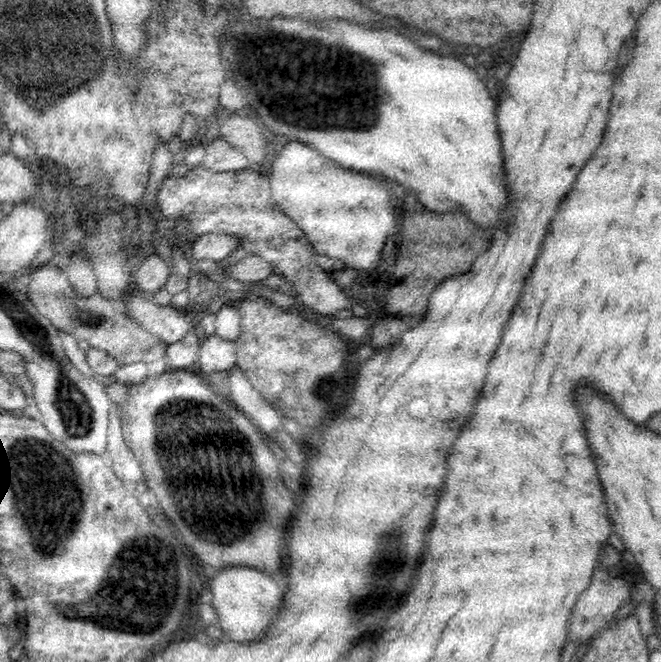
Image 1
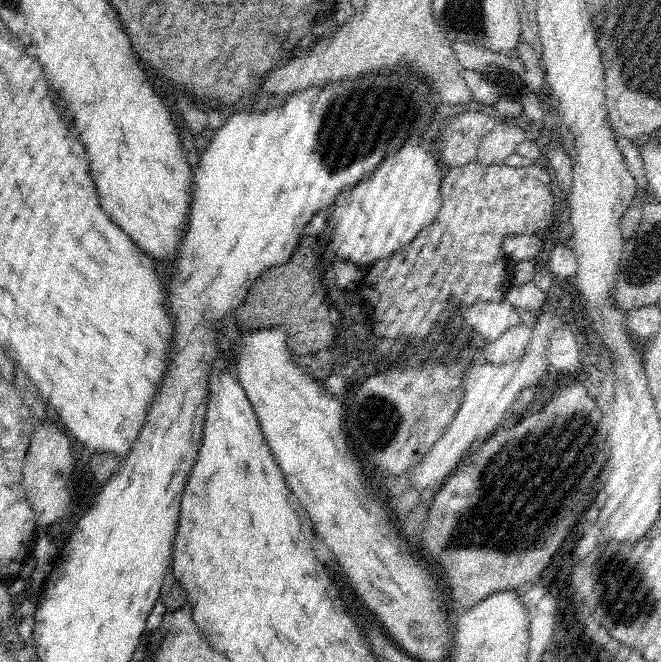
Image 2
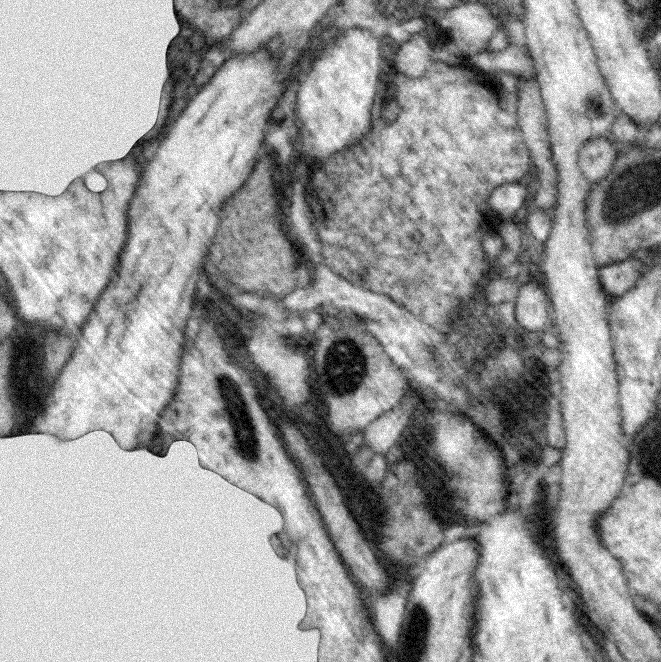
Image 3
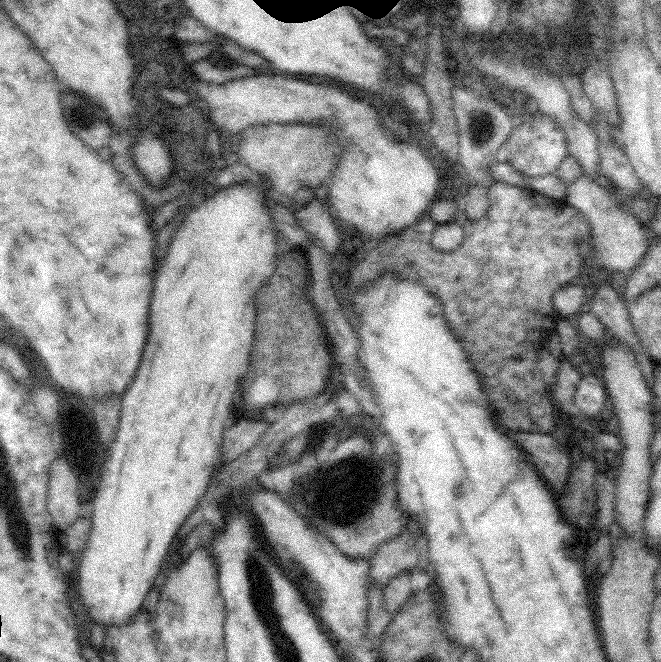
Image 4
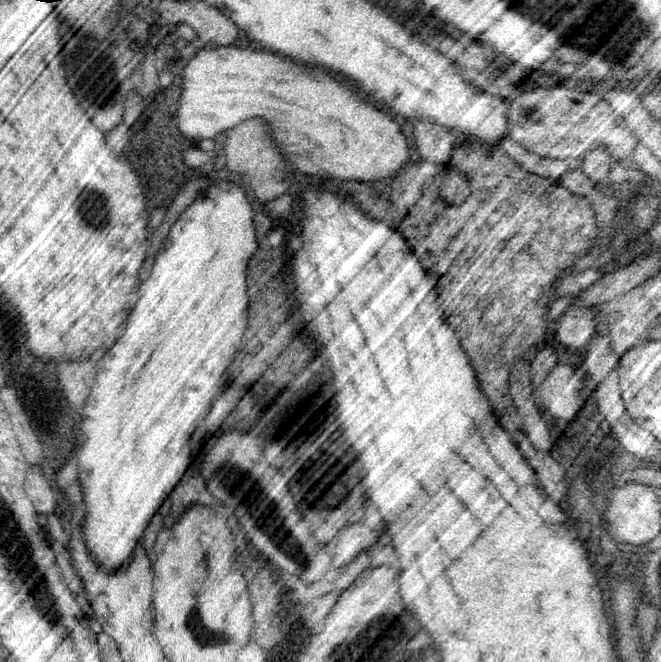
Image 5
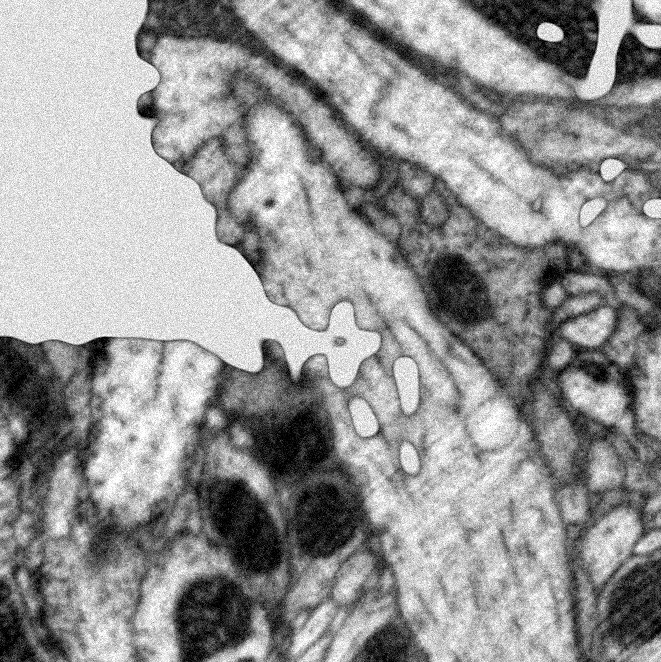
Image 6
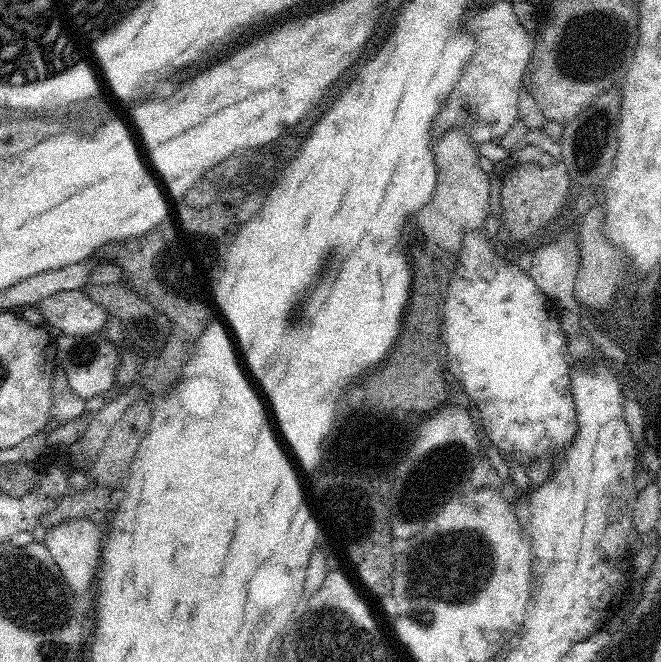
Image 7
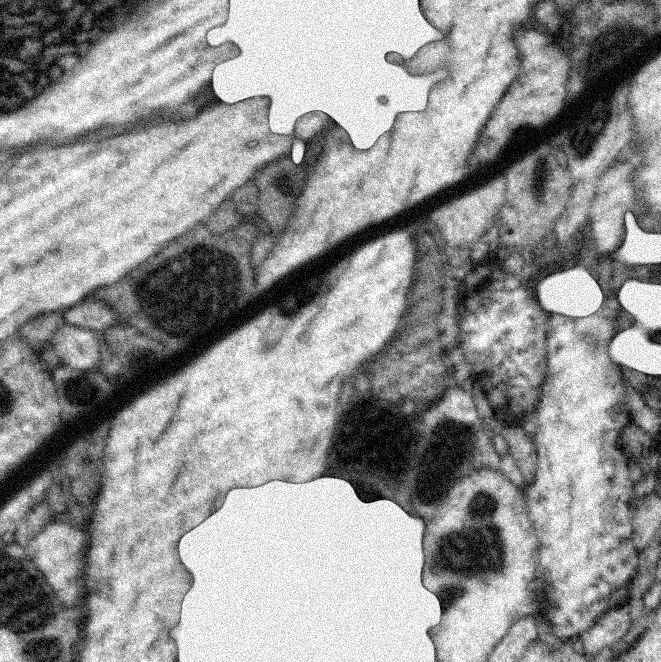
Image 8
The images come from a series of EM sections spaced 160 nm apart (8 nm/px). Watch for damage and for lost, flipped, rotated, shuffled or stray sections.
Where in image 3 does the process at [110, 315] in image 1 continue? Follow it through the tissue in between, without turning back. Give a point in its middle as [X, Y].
[645, 199]

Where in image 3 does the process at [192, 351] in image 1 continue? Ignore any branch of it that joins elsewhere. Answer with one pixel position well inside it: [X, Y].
[531, 308]

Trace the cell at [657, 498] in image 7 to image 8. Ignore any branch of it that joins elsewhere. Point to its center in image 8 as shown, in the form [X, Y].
[651, 512]

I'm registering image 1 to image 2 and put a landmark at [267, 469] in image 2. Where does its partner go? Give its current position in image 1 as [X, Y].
[467, 449]

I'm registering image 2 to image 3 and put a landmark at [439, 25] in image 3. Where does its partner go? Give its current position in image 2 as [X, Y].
[491, 130]

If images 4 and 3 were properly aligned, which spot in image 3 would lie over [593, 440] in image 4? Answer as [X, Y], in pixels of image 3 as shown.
[544, 361]

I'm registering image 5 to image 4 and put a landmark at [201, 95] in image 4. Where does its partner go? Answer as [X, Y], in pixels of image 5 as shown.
[204, 72]

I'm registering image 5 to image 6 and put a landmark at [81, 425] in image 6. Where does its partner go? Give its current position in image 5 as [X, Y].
[78, 418]

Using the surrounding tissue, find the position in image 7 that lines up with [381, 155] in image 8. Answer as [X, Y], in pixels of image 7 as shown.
[358, 141]

